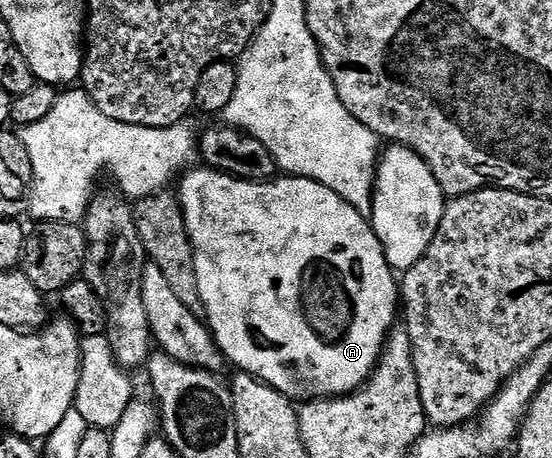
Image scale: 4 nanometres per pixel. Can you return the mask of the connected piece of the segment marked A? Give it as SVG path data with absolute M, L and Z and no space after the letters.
M193 168L188 171L180 179L179 199L182 206L183 216L186 222L186 232L189 233L189 239L193 244L195 272L198 274L199 280L199 296L203 300L203 308L205 313L203 315L204 321L207 323L209 329L212 331L214 338L216 338L217 346L220 351L226 354L237 365L236 369L241 372L248 372L254 374L260 382L266 382L271 388L275 388L281 394L286 394L288 398L294 400L316 400L319 398L339 398L346 394L354 393L369 381L373 376L374 370L377 368L377 363L381 360L381 352L385 348L385 343L394 329L395 323L399 318L399 278L398 275L389 266L389 261L385 255L385 247L382 246L377 233L373 230L370 219L366 215L361 214L355 208L351 208L351 204L347 204L347 200L343 200L343 196L335 196L335 192L331 192L331 188L327 188L323 184L319 184L315 180L307 180L306 178L291 178L288 176L278 176L271 182L248 182L242 178L234 178L231 174L224 174L218 170L210 170L208 168Z

